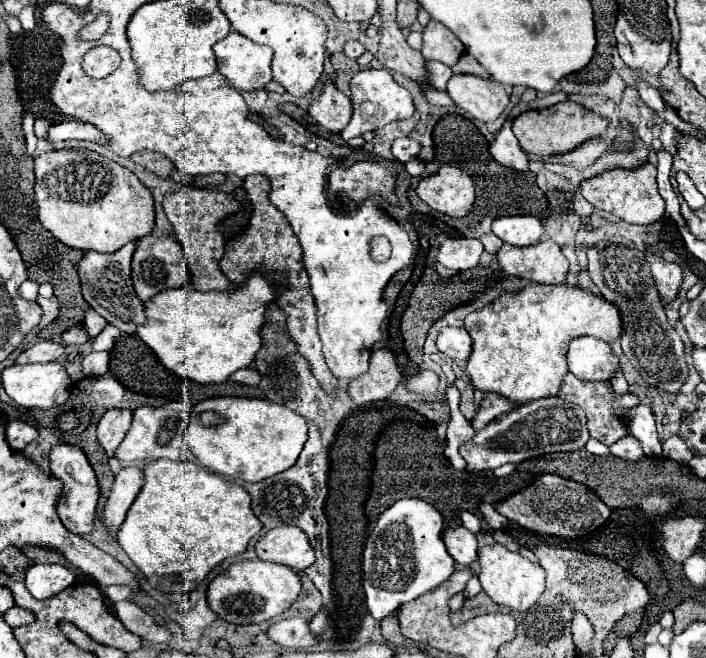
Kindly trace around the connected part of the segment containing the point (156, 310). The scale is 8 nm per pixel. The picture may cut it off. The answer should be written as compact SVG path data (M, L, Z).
M258 272L248 276L234 292L198 292L188 286L164 290L148 300L148 322L138 328L138 338L177 376L200 384L220 384L254 360L262 346L260 330L264 326L266 304L274 298L276 288Z

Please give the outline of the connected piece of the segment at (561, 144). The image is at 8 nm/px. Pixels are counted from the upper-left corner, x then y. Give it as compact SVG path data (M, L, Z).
M558 102L550 108L544 110L526 110L520 116L512 120L512 132L516 134L520 146L528 154L536 156L550 156L550 154L564 154L570 152L572 148L580 146L582 142L590 138L604 136L608 122L600 118L598 114L590 112L588 108L582 108L576 102Z

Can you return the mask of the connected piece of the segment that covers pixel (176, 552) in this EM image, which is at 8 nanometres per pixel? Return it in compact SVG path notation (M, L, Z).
M156 460L144 468L144 486L130 506L124 524L118 530L118 544L130 560L146 574L148 582L166 594L184 594L200 584L206 574L222 560L246 552L248 542L262 530L250 508L250 496L242 486L208 472L194 462Z

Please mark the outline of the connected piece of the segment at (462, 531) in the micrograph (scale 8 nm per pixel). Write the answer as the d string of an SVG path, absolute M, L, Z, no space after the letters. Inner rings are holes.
M456 526L456 528L448 528L444 534L444 544L450 552L450 556L460 564L460 566L468 566L476 560L478 556L478 542L476 536L466 530L464 526Z

